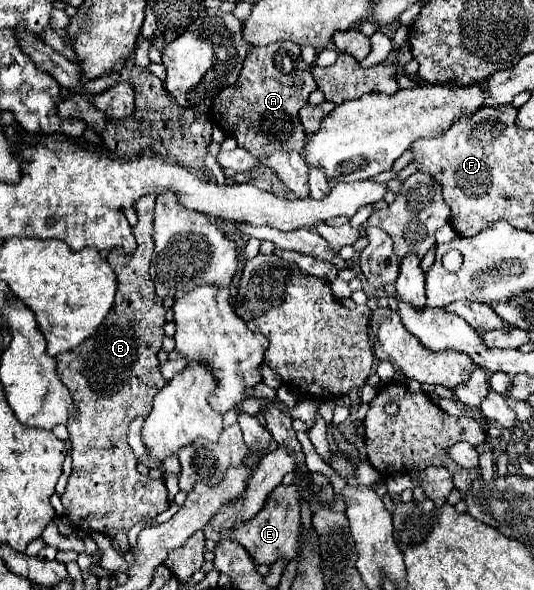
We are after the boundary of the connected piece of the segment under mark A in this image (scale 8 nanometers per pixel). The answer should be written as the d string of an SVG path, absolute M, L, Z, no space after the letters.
M275 42L263 48L251 48L245 56L239 80L221 90L213 100L211 118L253 156L269 156L275 150L303 152L305 128L301 126L299 110L307 106L307 98L315 88L311 66L303 62L297 44Z

